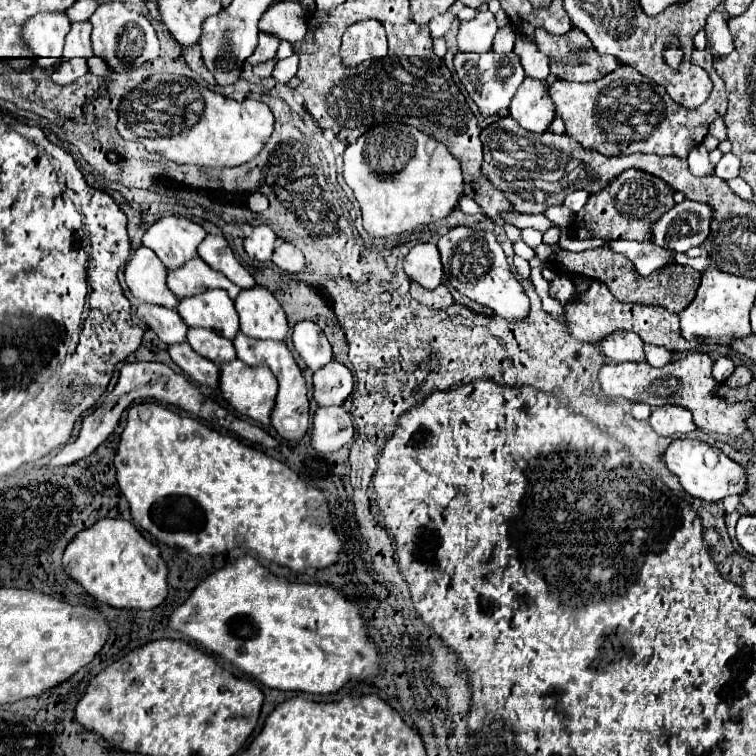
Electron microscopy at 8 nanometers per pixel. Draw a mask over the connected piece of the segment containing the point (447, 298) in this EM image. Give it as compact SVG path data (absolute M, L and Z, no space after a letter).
M411 282L409 292L419 304L423 304L427 308L449 308L453 304L453 296L451 296L451 292L449 292L449 288L445 284L441 284L435 290L425 290L417 282Z

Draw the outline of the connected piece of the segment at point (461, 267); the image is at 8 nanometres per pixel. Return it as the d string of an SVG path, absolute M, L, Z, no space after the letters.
M457 226L439 238L437 248L441 252L445 276L457 292L479 302L481 306L491 308L495 314L503 318L519 320L529 312L529 298L525 296L517 278L511 274L507 258L493 234L469 226Z

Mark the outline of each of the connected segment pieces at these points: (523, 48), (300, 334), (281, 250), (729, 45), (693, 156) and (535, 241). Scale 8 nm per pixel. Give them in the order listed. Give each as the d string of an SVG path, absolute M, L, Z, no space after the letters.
M517 34L515 52L521 58L521 64L523 64L523 70L525 70L527 76L539 78L539 80L545 80L549 76L549 60L547 60L545 54L541 54L537 50L533 40Z
M303 320L303 322L295 324L295 328L293 328L293 346L295 346L297 354L303 358L303 362L313 372L323 368L325 364L329 364L329 360L333 360L329 340L325 338L323 330L311 320Z
M283 242L275 248L273 252L273 264L277 264L279 270L283 272L301 272L305 268L305 258L301 250L289 242Z
M711 12L711 16L707 18L707 26L705 26L705 32L707 32L707 52L711 56L727 56L731 54L733 50L733 40L731 40L731 34L729 34L729 28L727 28L727 20L723 18L721 12Z
M703 144L693 148L693 152L689 152L689 158L687 158L689 160L689 168L691 168L691 172L695 176L705 176L705 174L713 172L713 166L711 166L707 156L709 156L709 152L707 152L707 148Z
M527 228L527 230L521 230L521 238L525 244L529 244L531 248L537 248L541 242L543 242L543 234L539 230L533 230L533 228Z

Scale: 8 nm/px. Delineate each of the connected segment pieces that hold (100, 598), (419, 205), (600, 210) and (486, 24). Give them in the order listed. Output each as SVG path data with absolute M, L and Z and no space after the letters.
M101 518L91 528L85 528L75 534L75 538L67 544L63 552L63 570L79 582L87 594L91 594L97 602L109 604L113 608L129 608L129 610L151 610L157 608L167 598L167 564L161 558L161 552L155 544L143 538L143 534L127 520L121 518Z
M399 122L389 126L375 126L363 136L359 136L355 144L347 146L343 160L343 178L361 206L363 228L369 232L369 236L375 238L387 238L391 234L401 234L417 226L443 220L455 210L459 198L463 196L465 182L459 162L441 142L413 126L405 126Z
M625 170L619 174L609 186L601 192L591 194L585 208L575 214L571 226L567 228L579 240L587 238L607 238L607 240L637 240L637 242L651 242L649 228L653 228L653 220L659 220L669 208L673 208L673 188L665 184L657 176L649 176L641 170Z
M485 10L479 12L473 20L461 22L457 34L457 46L461 52L489 52L493 44L493 36L497 34L495 16Z

